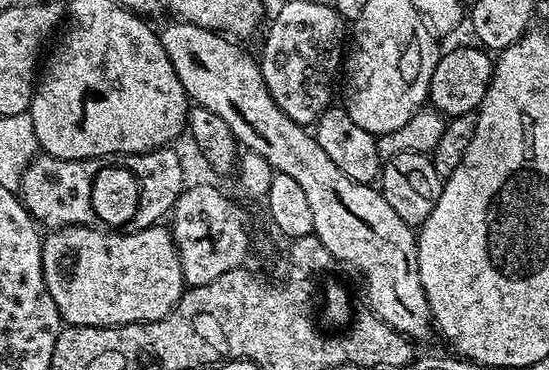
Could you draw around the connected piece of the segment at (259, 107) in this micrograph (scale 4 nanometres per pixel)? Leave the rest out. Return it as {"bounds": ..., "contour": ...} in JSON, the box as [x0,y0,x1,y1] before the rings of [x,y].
{"bounds":[159,19,434,343],"contour":[[[173,19],[170,25],[160,26],[159,36],[163,43],[163,51],[167,51],[167,57],[171,59],[171,65],[175,67],[175,73],[179,75],[179,83],[183,83],[183,91],[189,97],[194,106],[215,111],[227,127],[231,127],[234,141],[240,143],[248,152],[263,155],[267,159],[270,170],[291,175],[296,179],[299,187],[307,195],[311,206],[311,219],[313,231],[323,243],[323,247],[333,256],[334,262],[350,265],[361,272],[365,280],[364,304],[387,327],[399,331],[405,337],[420,343],[428,335],[429,329],[434,328],[433,312],[427,303],[427,295],[423,291],[423,279],[419,279],[419,263],[417,262],[417,233],[414,226],[403,223],[399,214],[391,208],[391,203],[383,199],[380,188],[372,184],[364,185],[355,179],[347,179],[335,163],[319,147],[316,136],[306,126],[295,123],[271,99],[271,91],[267,91],[267,83],[261,74],[261,66],[252,57],[240,49],[236,40],[220,33],[212,33],[198,25],[192,25],[189,21]]]}

